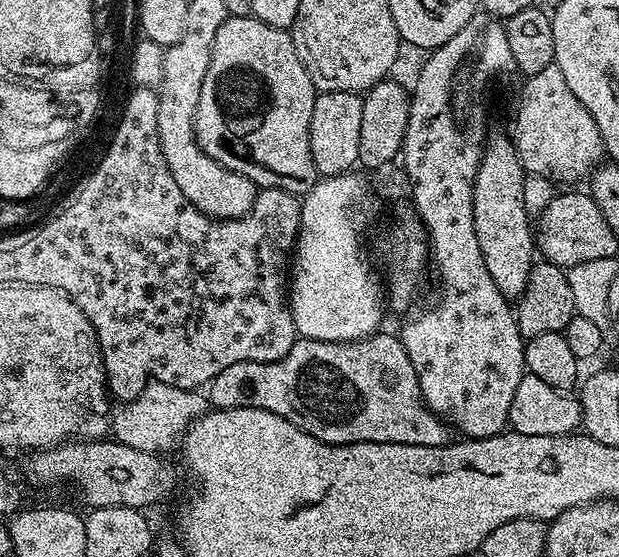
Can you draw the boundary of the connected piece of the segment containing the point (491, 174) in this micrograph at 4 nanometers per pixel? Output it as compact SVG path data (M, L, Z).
M497 134L488 139L485 151L479 164L479 172L473 181L473 219L475 220L475 236L479 240L479 249L483 252L483 260L487 263L487 272L491 272L491 280L495 280L495 288L503 292L506 300L516 300L527 288L527 280L531 276L531 268L535 261L535 230L531 225L531 212L523 200L523 184L527 173L519 160L512 137Z

